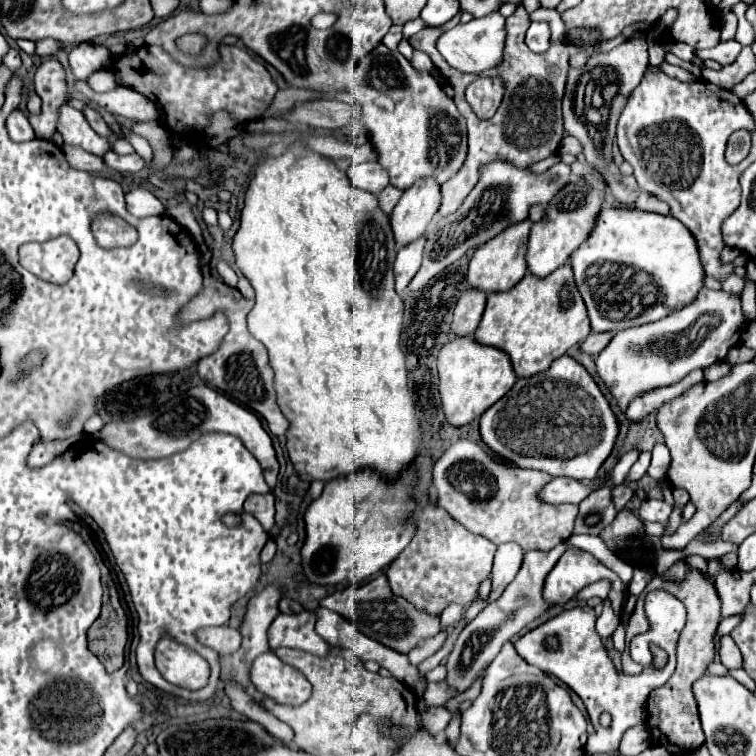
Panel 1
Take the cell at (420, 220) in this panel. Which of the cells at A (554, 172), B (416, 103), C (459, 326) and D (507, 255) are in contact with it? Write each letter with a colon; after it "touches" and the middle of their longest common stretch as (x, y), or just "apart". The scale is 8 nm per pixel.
A: touches (430, 223)
B: touches (424, 176)
C: apart
D: apart

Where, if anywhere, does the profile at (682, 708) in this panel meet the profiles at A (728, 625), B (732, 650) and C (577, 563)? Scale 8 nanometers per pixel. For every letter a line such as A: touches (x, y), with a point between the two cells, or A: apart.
A: touches (718, 627)
B: touches (716, 647)
C: touches (623, 604)

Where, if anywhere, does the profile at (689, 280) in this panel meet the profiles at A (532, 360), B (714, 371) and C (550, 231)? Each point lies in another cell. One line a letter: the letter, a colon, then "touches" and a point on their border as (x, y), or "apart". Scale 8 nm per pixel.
A: touches (581, 296)
B: apart
C: touches (589, 236)

